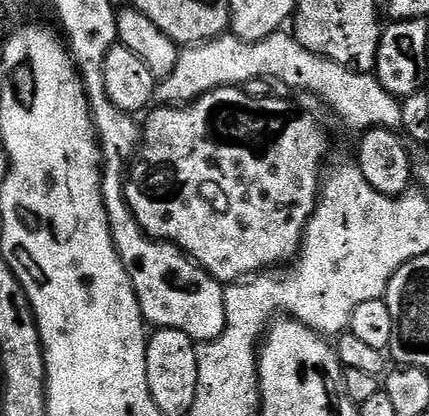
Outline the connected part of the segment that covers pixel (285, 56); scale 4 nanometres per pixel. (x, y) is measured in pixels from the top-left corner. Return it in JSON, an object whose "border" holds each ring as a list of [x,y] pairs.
{"border":[[[281,31],[271,33],[261,41],[243,41],[231,35],[221,35],[213,41],[204,41],[201,45],[193,45],[185,48],[178,59],[178,67],[168,77],[163,78],[157,84],[154,98],[157,106],[187,105],[189,101],[196,101],[204,93],[225,87],[242,87],[247,80],[269,78],[273,82],[285,85],[288,89],[301,89],[304,93],[313,93],[320,101],[325,101],[336,112],[336,117],[344,125],[349,125],[355,131],[365,129],[400,129],[402,111],[400,101],[390,95],[382,83],[372,73],[356,73],[353,69],[342,67],[314,51],[306,51],[295,39],[291,32]]]}

